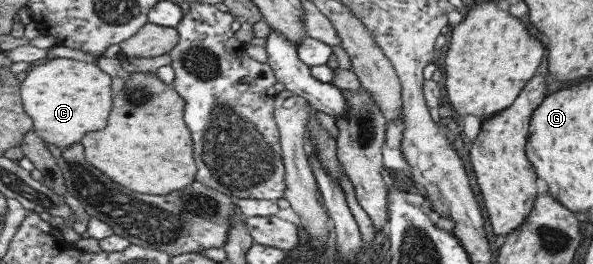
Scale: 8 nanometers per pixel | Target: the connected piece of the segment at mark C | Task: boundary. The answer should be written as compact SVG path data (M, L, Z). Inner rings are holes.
M58 57L31 64L19 85L19 98L32 120L32 130L59 149L78 142L88 132L101 130L112 107L110 78L95 64L84 61Z

